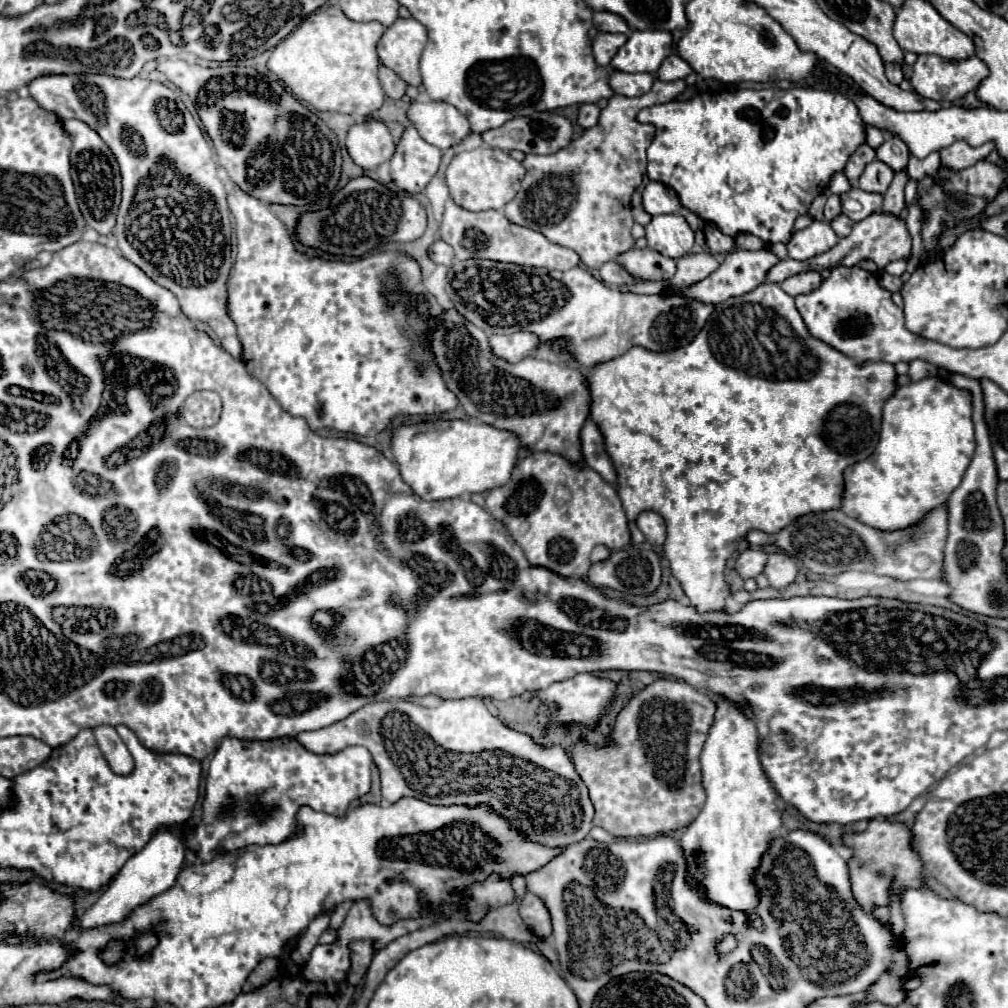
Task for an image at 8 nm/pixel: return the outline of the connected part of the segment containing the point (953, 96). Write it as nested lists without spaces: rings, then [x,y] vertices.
[[[918,55],[918,61],[912,67],[912,87],[918,95],[934,101],[958,101],[968,91],[974,91],[982,79],[988,77],[988,67],[978,57],[968,57],[962,61],[948,61],[938,55]]]

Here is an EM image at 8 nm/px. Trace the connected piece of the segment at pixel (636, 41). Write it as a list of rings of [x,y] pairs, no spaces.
[[[632,31],[610,67],[626,73],[656,73],[660,63],[672,53],[672,47],[670,31]]]

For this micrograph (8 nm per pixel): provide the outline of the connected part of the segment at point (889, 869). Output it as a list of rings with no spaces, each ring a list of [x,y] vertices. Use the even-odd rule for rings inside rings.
[[[870,819],[868,827],[860,833],[844,833],[842,843],[852,849],[852,857],[848,859],[848,869],[850,869],[850,887],[852,895],[858,901],[858,905],[866,911],[872,913],[876,907],[890,905],[890,893],[894,891],[896,895],[902,895],[906,889],[920,889],[924,887],[924,863],[920,855],[912,849],[912,829],[906,823],[898,821],[888,821],[888,819]]]

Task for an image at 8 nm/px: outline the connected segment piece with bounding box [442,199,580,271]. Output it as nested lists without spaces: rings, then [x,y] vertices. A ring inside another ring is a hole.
[[[452,199],[446,203],[446,211],[442,219],[442,241],[454,247],[454,253],[458,259],[490,259],[490,261],[514,263],[522,267],[528,265],[528,267],[544,267],[544,269],[558,269],[558,271],[572,269],[580,263],[580,257],[576,251],[548,241],[538,231],[506,221],[502,211],[490,209],[490,211],[472,213],[458,207]]]

